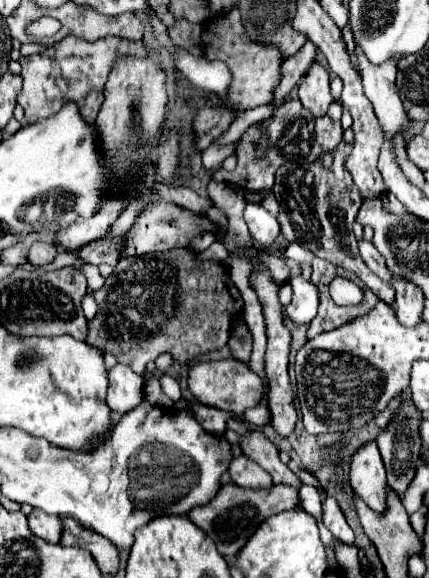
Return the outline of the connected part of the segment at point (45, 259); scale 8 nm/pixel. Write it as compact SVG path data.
M35 241L31 251L29 251L29 263L33 265L41 265L41 263L49 263L53 261L53 257L59 253L59 249L55 247L55 241L47 243L47 241Z

